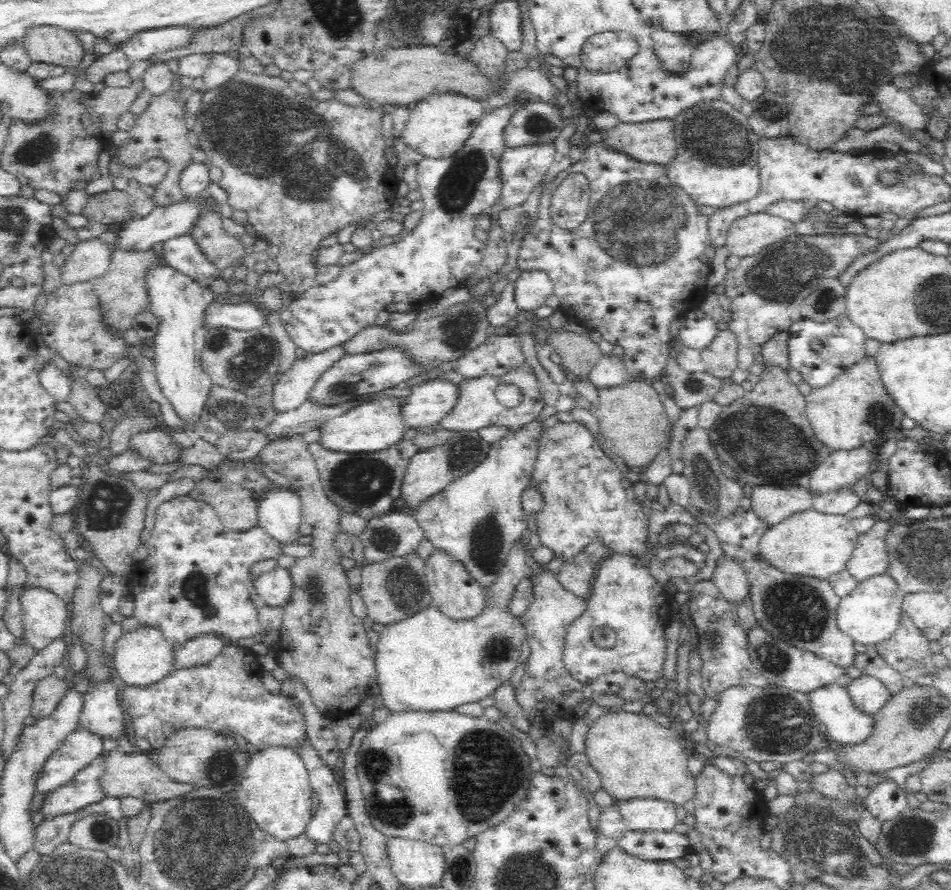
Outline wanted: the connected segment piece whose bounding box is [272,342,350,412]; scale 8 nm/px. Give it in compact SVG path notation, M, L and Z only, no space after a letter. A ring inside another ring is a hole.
M348 342L338 344L337 346L328 348L320 353L308 353L304 358L300 358L294 363L292 368L281 376L277 384L272 385L273 401L277 412L292 410L293 408L298 408L301 404L304 404L304 402L306 402L307 394L316 384L320 376L322 376L322 373L327 371L328 368L338 362L338 360L342 360L344 356L350 354L346 351L346 344L348 344Z

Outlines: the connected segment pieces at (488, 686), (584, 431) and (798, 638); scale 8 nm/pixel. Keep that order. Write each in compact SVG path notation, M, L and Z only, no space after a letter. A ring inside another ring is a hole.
M519 542L512 547L508 558L504 560L502 567L498 568L496 578L483 588L484 604L478 614L468 618L452 618L430 604L420 608L418 612L412 612L412 616L384 625L374 646L374 655L376 681L380 686L381 699L390 712L444 712L460 704L479 703L485 698L494 696L498 688L510 684L510 678L520 664L521 644L524 644L528 636L522 614L511 612L516 587L526 578L524 554Z
M558 421L541 436L539 453L533 472L536 490L542 498L542 510L538 510L537 533L544 546L551 548L562 559L578 554L594 539L604 540L614 553L641 557L646 551L646 514L633 492L633 486L622 475L616 462L598 445L594 434L578 421Z
M738 507L734 512L718 514L698 508L696 516L706 528L716 534L723 556L742 565L753 600L752 610L757 620L756 626L770 633L772 638L786 641L800 650L813 652L843 670L853 664L854 655L860 648L850 637L844 635L836 624L836 604L840 596L836 594L828 578L790 574L768 563L759 553L758 541L769 525L760 520L752 509L744 510Z

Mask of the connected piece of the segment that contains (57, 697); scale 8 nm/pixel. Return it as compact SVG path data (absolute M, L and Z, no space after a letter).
M55 674L41 679L31 693L32 703L29 716L35 720L50 716L58 707L60 700L67 694L68 688L70 687L64 680Z

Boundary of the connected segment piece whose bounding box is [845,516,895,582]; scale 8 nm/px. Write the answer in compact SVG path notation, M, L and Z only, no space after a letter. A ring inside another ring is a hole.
M883 516L868 532L859 534L858 544L845 566L859 582L870 576L888 573L891 556L886 537L894 522L895 520Z

